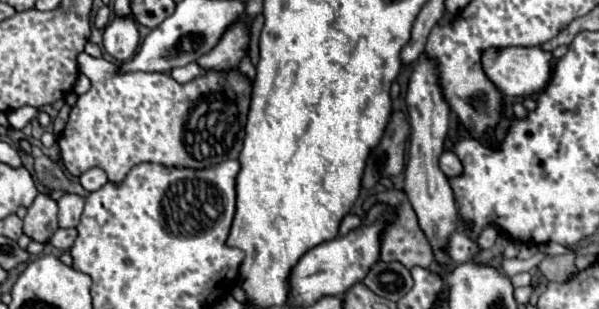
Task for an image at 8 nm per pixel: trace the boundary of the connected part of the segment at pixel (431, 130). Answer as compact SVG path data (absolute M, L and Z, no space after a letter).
M421 55L419 61L413 65L413 75L409 79L405 103L411 123L411 139L409 139L409 161L405 169L403 191L407 193L417 213L419 225L433 247L435 259L447 261L449 257L445 255L443 247L449 233L455 231L457 227L453 225L453 217L457 217L455 195L451 191L449 179L439 169L439 155L443 153L443 141L449 129L449 105L445 105L445 101L441 101L441 93L437 93L437 73L433 73L433 65L425 61L425 55Z

